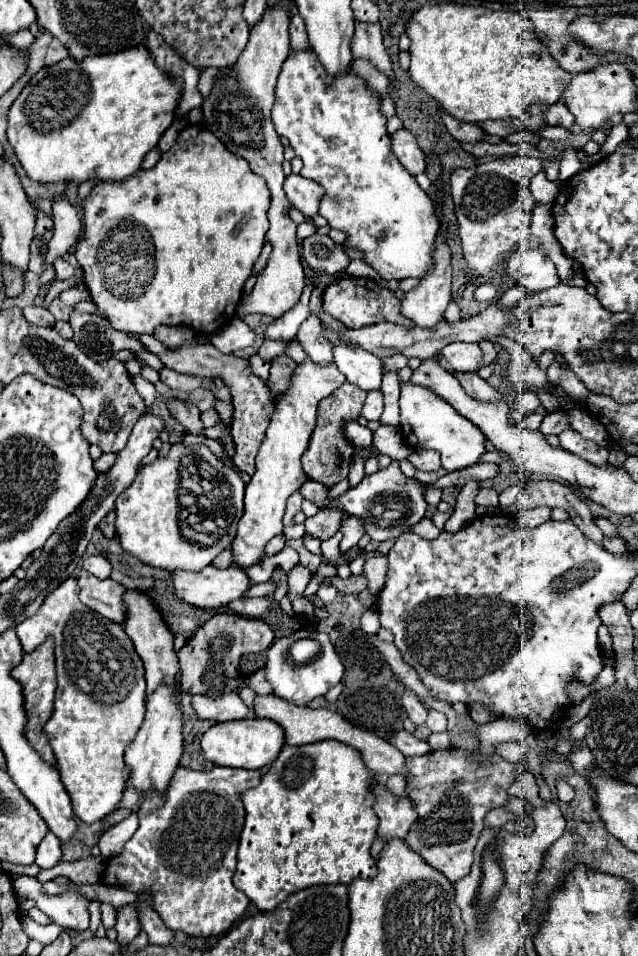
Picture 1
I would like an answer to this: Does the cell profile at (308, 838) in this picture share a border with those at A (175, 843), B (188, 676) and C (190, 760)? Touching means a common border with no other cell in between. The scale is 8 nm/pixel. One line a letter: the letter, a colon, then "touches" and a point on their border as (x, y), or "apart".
A: touches (239, 839)
B: apart
C: apart

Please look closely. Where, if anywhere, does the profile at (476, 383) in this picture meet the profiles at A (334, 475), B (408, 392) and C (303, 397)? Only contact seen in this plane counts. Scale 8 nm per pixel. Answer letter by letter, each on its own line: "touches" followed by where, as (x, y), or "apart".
A: apart
B: apart
C: apart

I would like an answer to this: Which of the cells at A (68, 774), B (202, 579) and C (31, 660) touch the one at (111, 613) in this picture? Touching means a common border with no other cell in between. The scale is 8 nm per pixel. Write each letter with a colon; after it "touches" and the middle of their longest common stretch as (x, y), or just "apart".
A: touches (93, 609)
B: apart
C: apart

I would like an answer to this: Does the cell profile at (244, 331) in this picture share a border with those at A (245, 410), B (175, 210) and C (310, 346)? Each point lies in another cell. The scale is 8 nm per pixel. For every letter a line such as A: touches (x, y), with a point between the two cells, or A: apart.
A: touches (220, 350)
B: touches (222, 325)
C: apart

